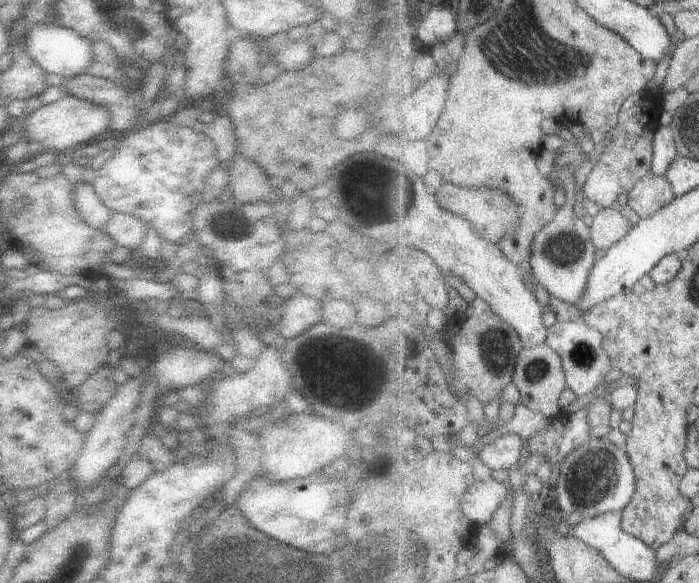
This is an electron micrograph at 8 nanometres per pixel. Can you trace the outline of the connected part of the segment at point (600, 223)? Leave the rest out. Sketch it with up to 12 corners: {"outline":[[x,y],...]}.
{"outline":[[617,205],[594,216],[593,239],[609,251],[635,227]]}

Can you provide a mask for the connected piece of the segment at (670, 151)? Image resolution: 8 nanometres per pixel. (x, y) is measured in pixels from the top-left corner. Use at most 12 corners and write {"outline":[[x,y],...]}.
{"outline":[[675,129],[656,132],[652,173],[667,175],[679,158]]}

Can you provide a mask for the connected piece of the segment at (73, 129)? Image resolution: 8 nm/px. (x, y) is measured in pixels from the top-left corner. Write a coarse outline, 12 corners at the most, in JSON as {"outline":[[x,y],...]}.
{"outline":[[67,93],[16,127],[60,154],[109,129],[105,107]]}

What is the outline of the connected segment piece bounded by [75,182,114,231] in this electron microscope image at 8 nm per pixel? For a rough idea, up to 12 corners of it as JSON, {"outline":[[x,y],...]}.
{"outline":[[92,185],[75,187],[77,212],[91,228],[106,231],[114,212]]}

